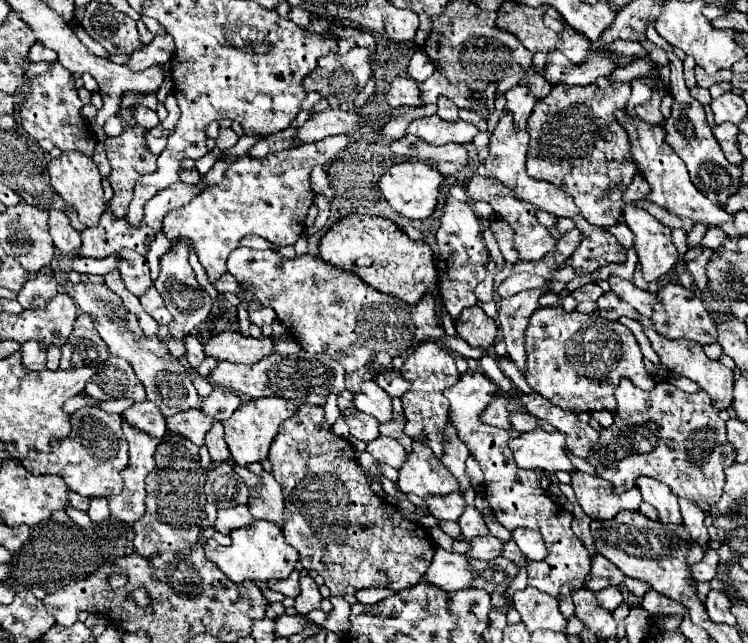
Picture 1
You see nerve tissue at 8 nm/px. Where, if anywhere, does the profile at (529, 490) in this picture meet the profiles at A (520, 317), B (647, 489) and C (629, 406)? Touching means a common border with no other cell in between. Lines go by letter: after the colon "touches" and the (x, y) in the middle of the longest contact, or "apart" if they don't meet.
A: apart
B: apart
C: apart

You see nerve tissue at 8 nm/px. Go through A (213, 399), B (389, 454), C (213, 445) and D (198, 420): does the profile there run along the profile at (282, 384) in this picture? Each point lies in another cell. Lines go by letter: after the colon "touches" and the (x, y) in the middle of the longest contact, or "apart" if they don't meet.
A: touches (226, 388)
B: apart
C: apart
D: apart

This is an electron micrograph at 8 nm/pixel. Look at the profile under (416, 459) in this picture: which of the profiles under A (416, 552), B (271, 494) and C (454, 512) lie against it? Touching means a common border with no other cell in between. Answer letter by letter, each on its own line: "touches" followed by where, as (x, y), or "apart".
A: apart
B: apart
C: touches (441, 496)

